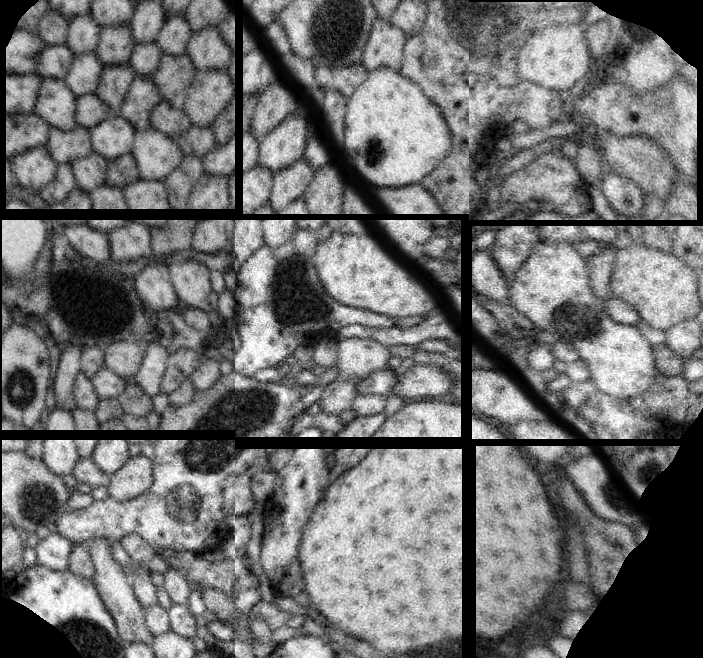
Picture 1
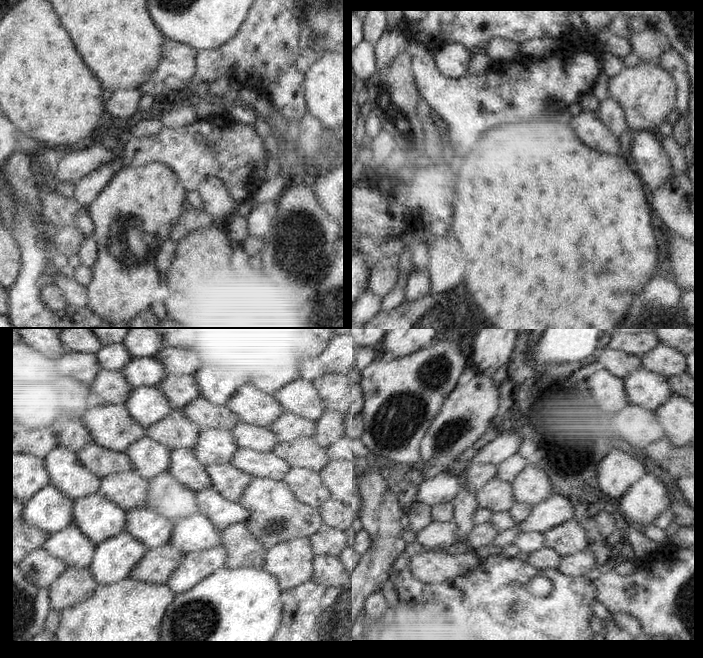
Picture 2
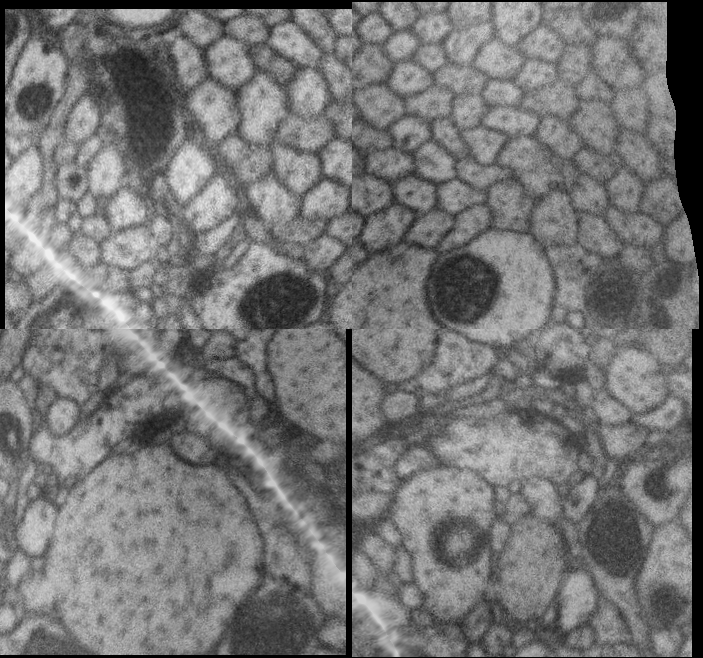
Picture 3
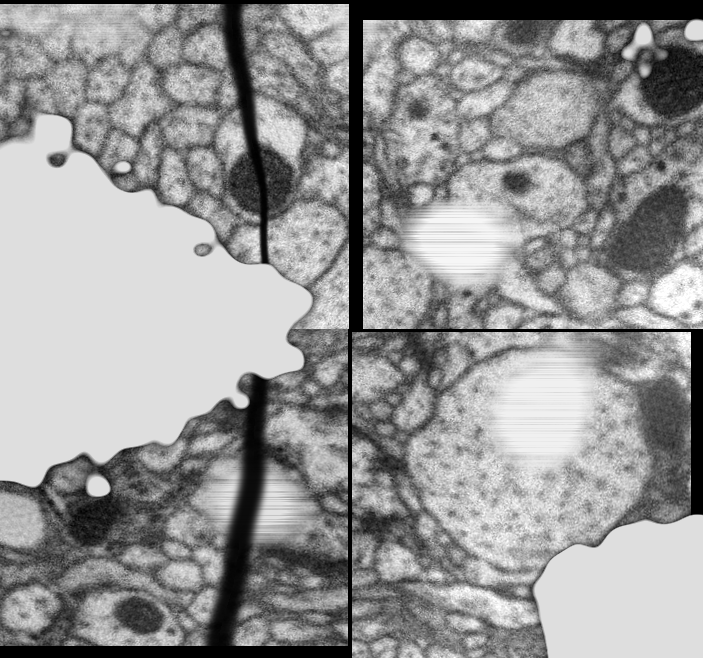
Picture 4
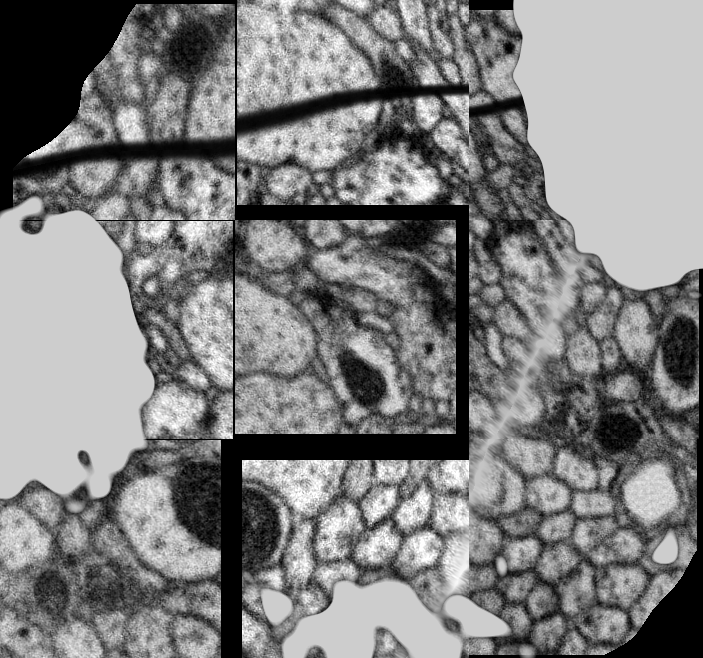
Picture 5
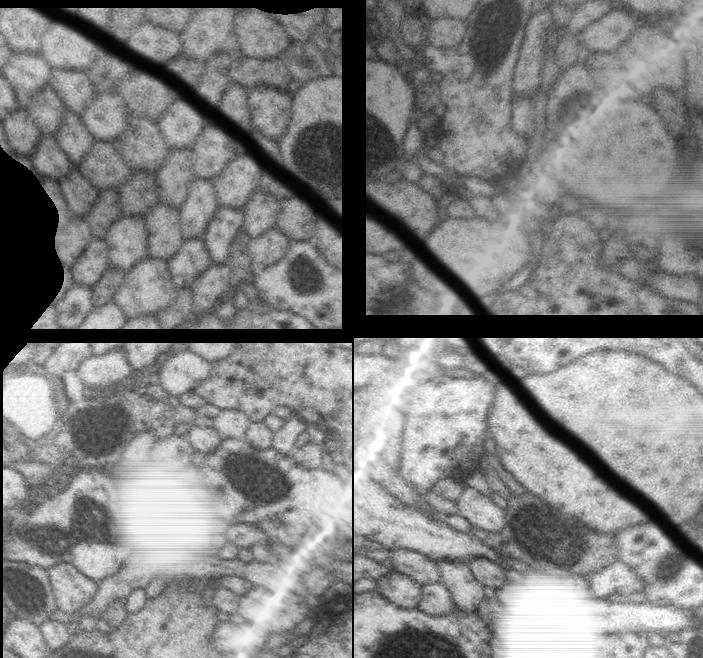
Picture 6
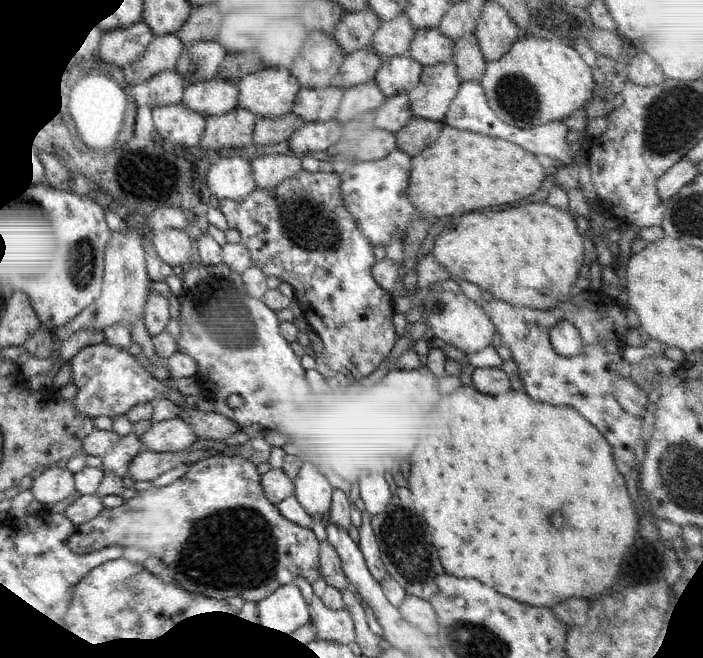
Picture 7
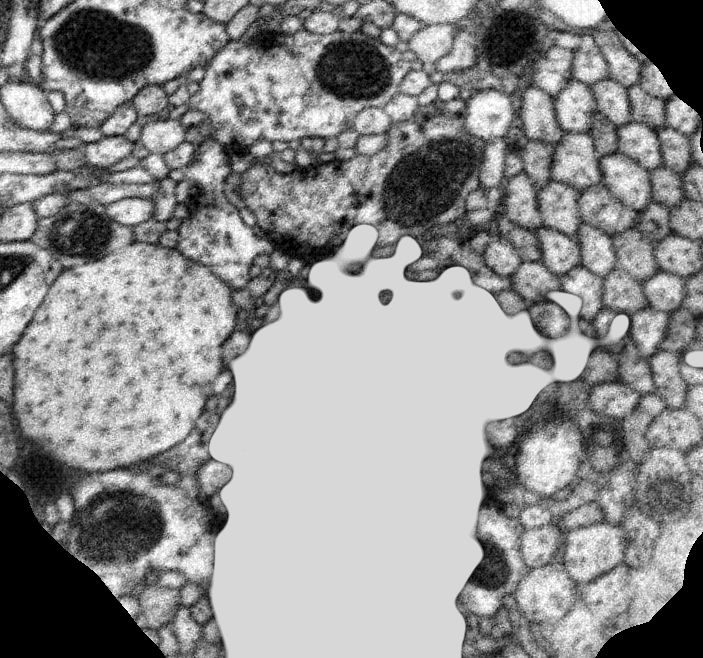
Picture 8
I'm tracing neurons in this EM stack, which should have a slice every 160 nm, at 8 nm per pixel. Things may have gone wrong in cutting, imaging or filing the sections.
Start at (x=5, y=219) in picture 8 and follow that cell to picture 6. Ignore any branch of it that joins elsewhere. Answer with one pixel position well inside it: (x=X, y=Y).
(x=616, y=577)

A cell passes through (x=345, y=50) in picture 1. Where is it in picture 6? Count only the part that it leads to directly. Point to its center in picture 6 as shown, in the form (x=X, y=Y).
(x=211, y=32)

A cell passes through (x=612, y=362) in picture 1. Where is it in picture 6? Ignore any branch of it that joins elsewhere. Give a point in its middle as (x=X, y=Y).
(x=615, y=153)

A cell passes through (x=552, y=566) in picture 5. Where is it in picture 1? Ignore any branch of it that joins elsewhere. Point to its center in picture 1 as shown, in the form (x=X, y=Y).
(x=66, y=147)

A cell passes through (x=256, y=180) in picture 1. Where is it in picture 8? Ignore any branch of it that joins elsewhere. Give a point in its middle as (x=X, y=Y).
(x=561, y=254)

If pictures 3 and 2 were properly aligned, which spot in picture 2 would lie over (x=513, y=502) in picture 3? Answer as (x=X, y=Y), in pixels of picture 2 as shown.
(x=199, y=208)

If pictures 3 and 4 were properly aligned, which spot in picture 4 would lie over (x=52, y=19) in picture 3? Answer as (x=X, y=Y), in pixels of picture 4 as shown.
(x=73, y=619)

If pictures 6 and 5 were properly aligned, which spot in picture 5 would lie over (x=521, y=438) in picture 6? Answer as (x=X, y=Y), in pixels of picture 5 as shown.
(x=351, y=129)

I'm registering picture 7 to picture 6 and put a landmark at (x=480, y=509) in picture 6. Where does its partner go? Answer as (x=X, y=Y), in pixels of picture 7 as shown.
(x=371, y=488)

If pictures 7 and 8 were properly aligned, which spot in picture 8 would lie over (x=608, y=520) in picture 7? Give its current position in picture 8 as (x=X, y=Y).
(x=79, y=437)

